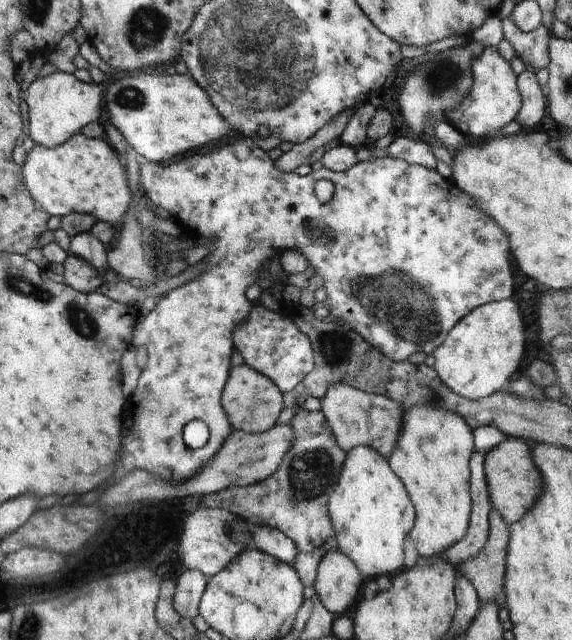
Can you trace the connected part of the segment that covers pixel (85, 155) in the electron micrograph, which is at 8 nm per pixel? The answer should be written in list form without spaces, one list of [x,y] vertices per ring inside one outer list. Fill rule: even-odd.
[[[80,131],[54,148],[35,144],[27,153],[23,175],[30,194],[49,215],[63,217],[71,212],[89,214],[95,216],[97,221],[110,223],[119,233],[124,215],[134,198],[127,184],[126,166],[123,161],[107,141],[101,138],[88,138]]]

